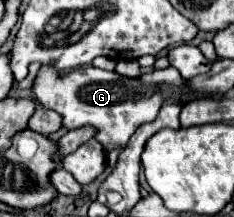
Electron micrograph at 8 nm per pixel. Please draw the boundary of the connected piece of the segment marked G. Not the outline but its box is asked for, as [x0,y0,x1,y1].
[33,67,189,153]

